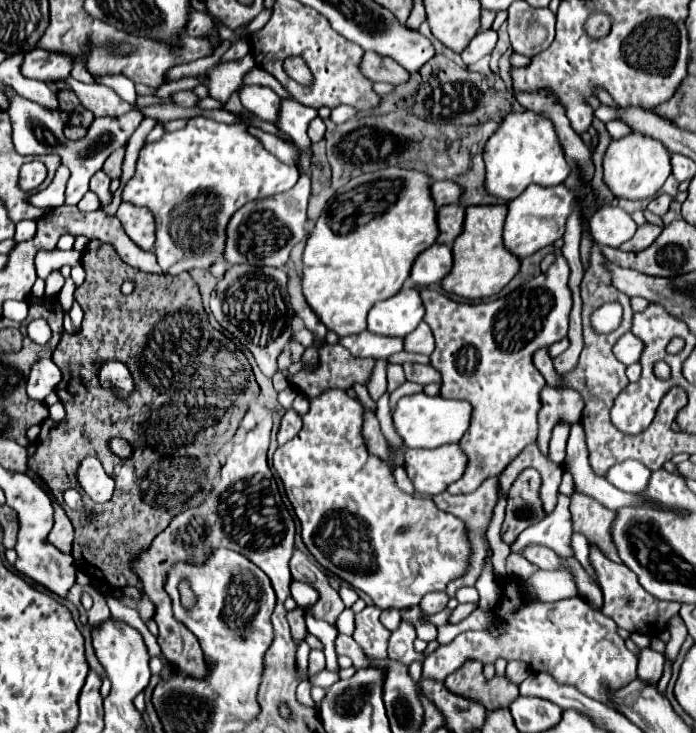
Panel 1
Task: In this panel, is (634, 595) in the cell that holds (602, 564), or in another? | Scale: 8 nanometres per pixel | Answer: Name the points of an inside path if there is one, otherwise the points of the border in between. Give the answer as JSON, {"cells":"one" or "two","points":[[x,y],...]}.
{"cells":"one","points":[[627,593]]}

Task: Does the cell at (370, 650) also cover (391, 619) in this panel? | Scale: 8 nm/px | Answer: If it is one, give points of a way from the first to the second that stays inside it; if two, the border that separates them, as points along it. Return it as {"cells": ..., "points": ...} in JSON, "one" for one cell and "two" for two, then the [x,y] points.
{"cells":"two","points":[[382,611],[382,614],[380,615],[382,625],[385,626],[386,629],[389,629],[392,633]]}

